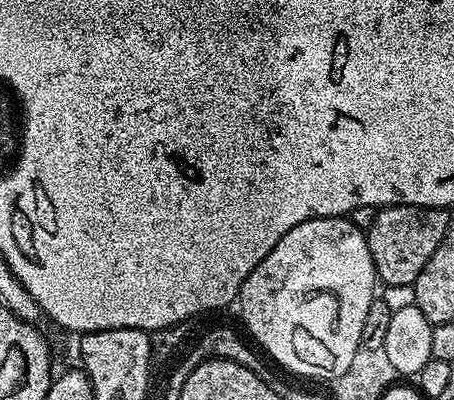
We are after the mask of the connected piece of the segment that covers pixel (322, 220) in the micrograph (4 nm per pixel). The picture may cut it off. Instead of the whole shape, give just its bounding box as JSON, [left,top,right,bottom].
[237,217,377,379]

